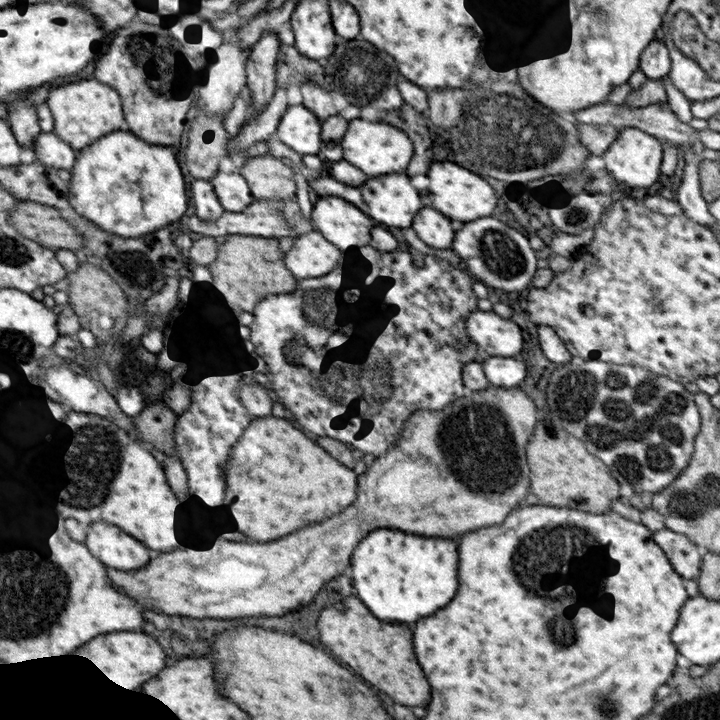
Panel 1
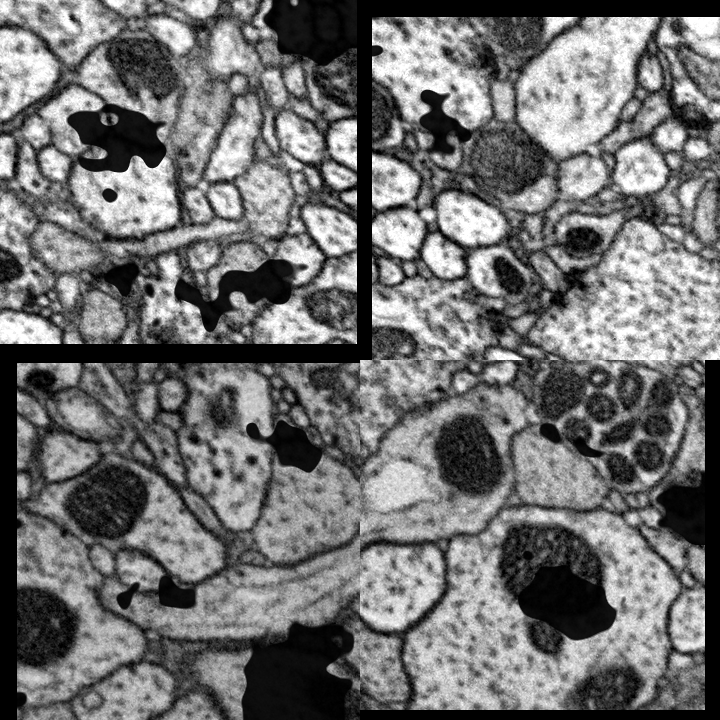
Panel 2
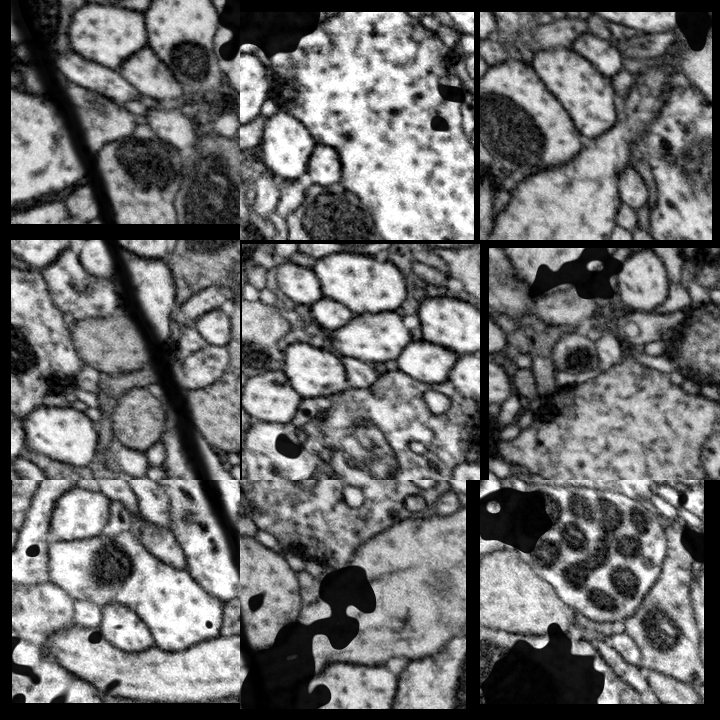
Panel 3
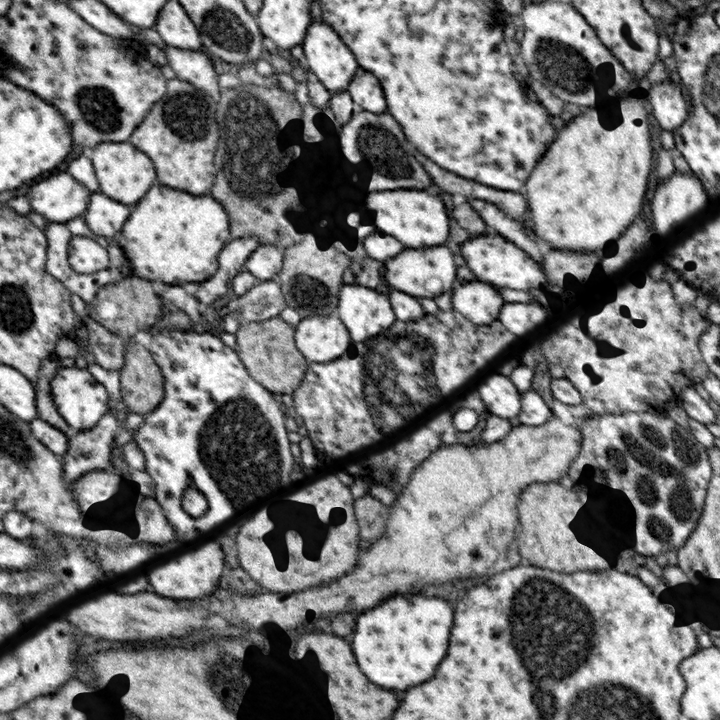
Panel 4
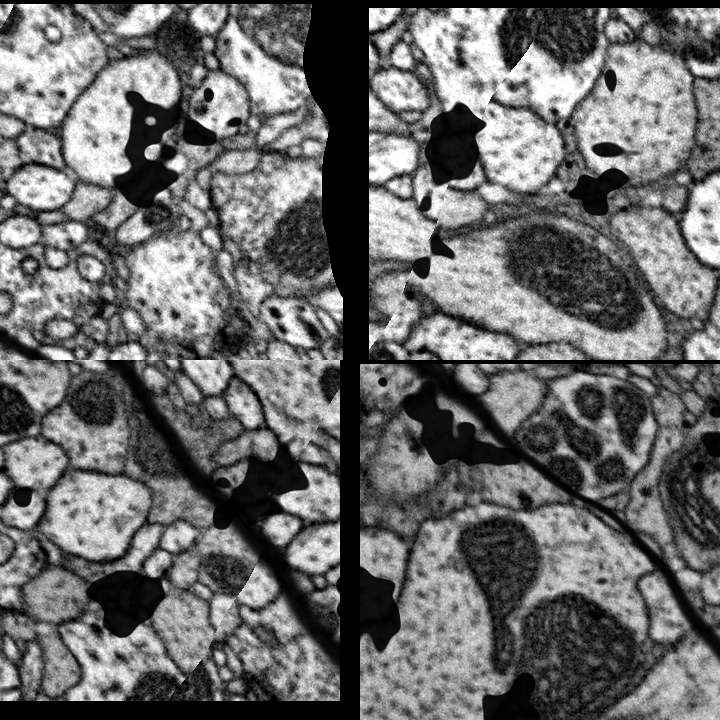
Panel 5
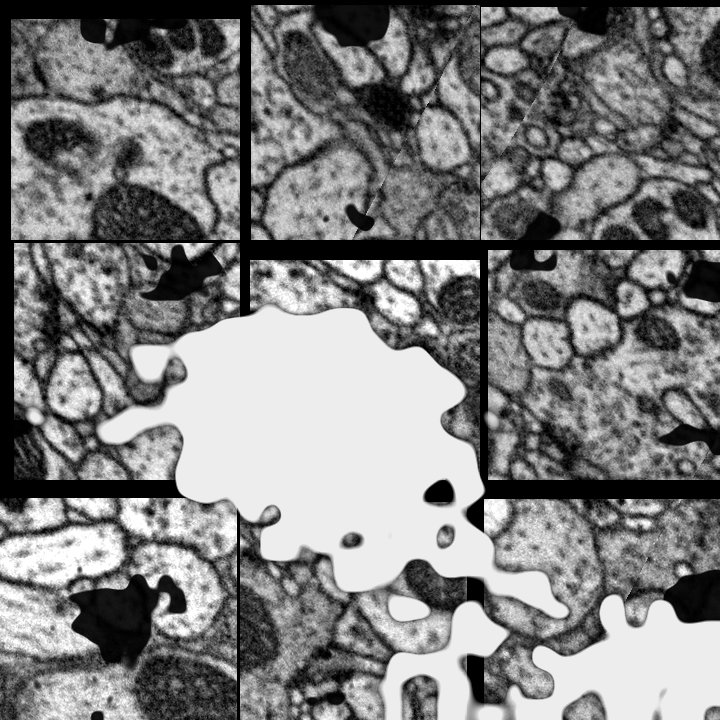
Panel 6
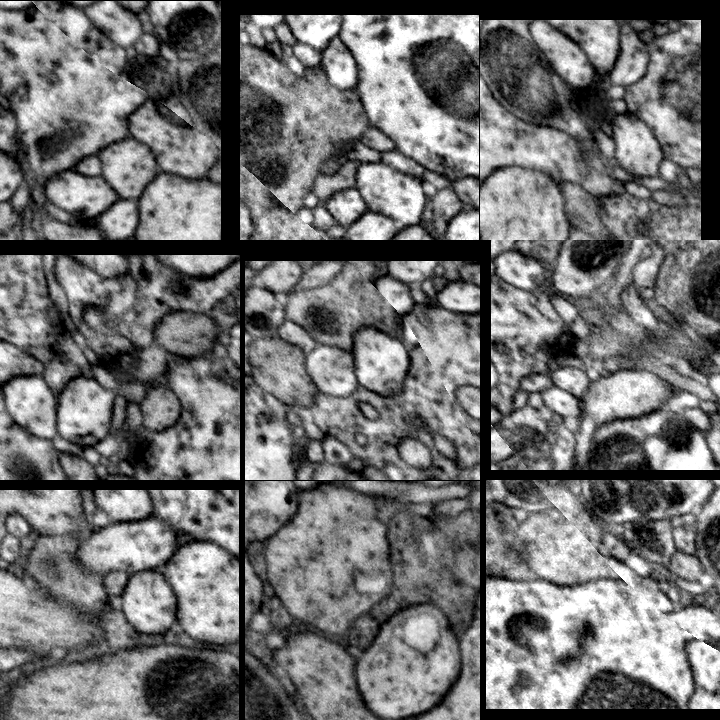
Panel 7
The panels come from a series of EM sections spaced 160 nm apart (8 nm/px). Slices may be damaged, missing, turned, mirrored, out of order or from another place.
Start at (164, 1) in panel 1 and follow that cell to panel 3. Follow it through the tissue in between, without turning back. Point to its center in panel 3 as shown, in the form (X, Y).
(87, 74)

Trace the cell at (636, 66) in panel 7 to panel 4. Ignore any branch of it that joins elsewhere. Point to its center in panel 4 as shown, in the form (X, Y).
(670, 108)

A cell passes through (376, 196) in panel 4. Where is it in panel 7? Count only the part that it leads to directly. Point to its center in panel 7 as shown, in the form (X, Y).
(401, 198)

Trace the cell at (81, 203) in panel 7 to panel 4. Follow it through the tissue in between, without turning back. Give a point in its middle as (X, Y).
(59, 199)

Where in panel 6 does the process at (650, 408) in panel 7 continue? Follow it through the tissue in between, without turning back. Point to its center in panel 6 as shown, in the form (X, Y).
(606, 181)

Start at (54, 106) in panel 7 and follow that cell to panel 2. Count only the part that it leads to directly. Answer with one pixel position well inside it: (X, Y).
(65, 11)

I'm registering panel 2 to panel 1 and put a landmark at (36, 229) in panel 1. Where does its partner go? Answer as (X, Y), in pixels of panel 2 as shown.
(29, 246)

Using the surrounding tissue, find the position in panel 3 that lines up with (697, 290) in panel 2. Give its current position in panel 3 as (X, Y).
(685, 422)

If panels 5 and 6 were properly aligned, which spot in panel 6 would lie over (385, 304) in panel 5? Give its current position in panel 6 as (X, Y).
(64, 709)

